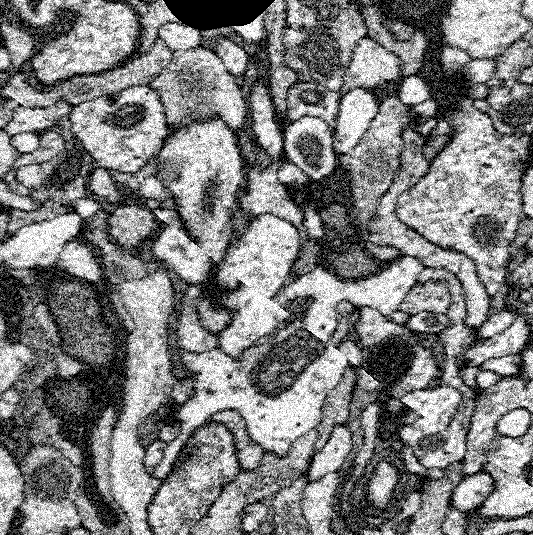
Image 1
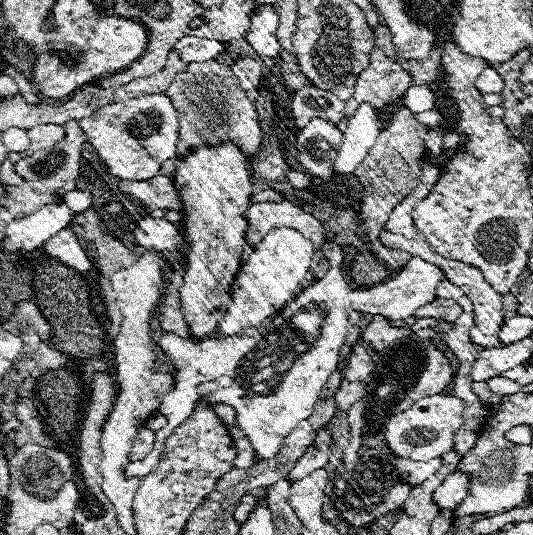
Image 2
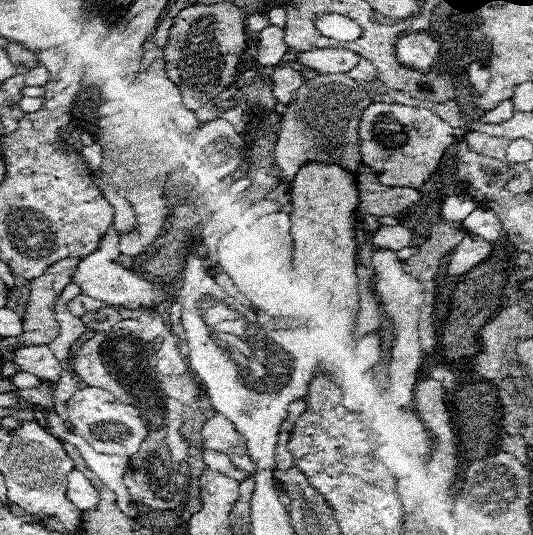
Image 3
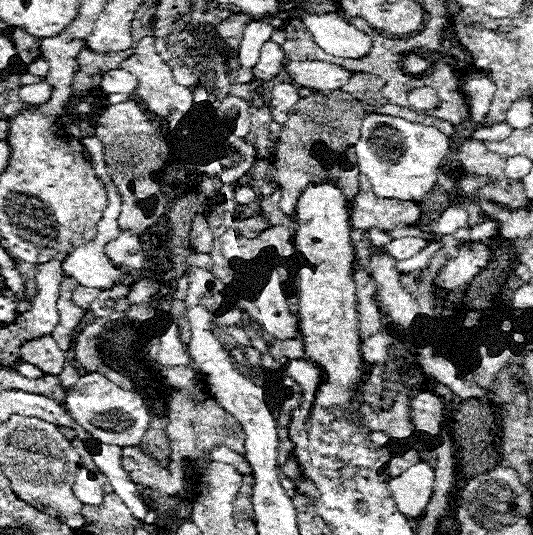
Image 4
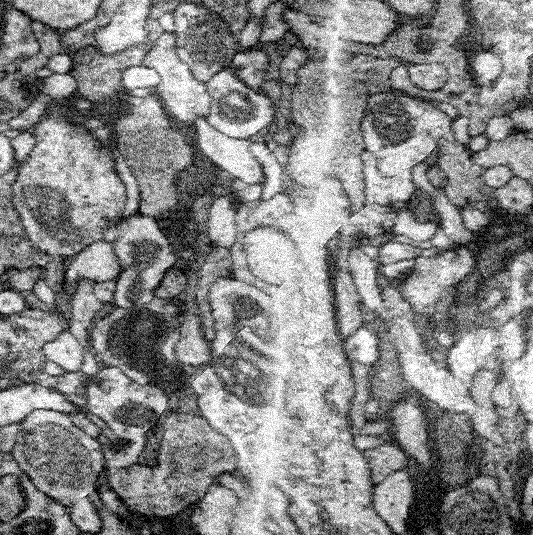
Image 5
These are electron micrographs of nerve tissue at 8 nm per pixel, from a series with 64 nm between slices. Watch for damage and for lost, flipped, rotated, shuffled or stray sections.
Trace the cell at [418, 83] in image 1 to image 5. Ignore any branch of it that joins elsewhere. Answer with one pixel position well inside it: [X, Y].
[143, 77]

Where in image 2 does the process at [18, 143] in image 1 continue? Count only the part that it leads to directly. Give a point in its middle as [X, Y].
[16, 140]

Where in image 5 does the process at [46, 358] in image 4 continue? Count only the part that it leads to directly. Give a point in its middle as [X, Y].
[65, 351]

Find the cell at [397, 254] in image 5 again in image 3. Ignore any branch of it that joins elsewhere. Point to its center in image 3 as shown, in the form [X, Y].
[396, 238]

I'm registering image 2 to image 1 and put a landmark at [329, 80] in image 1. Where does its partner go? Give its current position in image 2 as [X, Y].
[341, 88]

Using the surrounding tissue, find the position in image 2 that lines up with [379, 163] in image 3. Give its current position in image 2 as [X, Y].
[158, 156]

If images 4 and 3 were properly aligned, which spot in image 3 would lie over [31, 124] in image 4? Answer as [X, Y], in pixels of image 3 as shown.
[30, 135]

